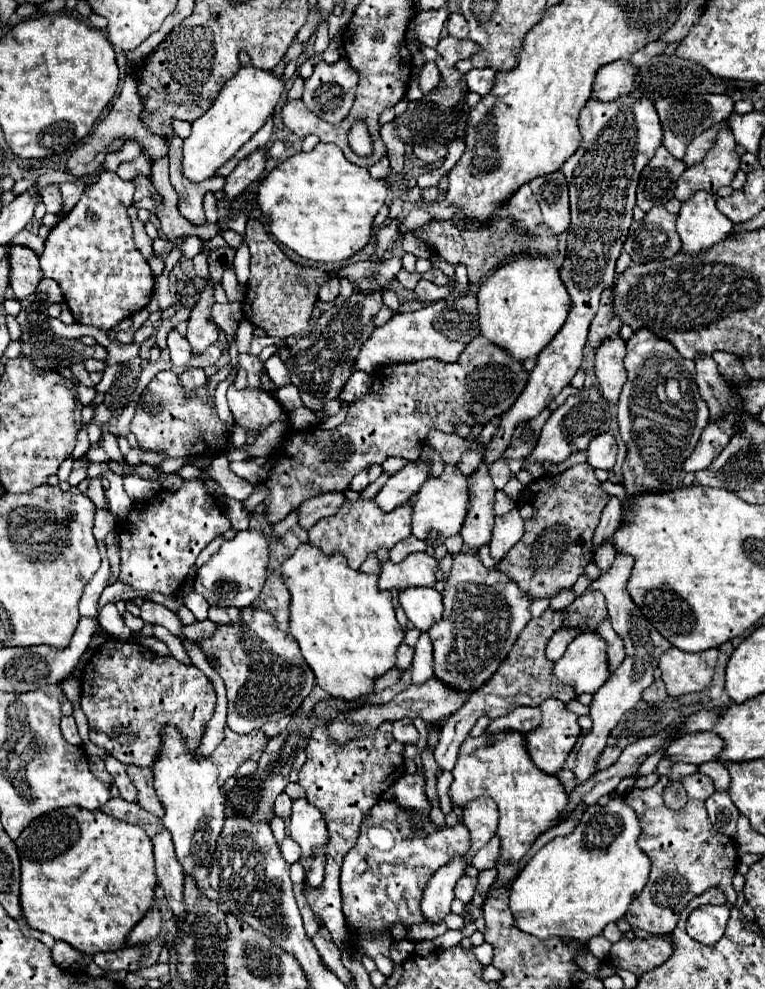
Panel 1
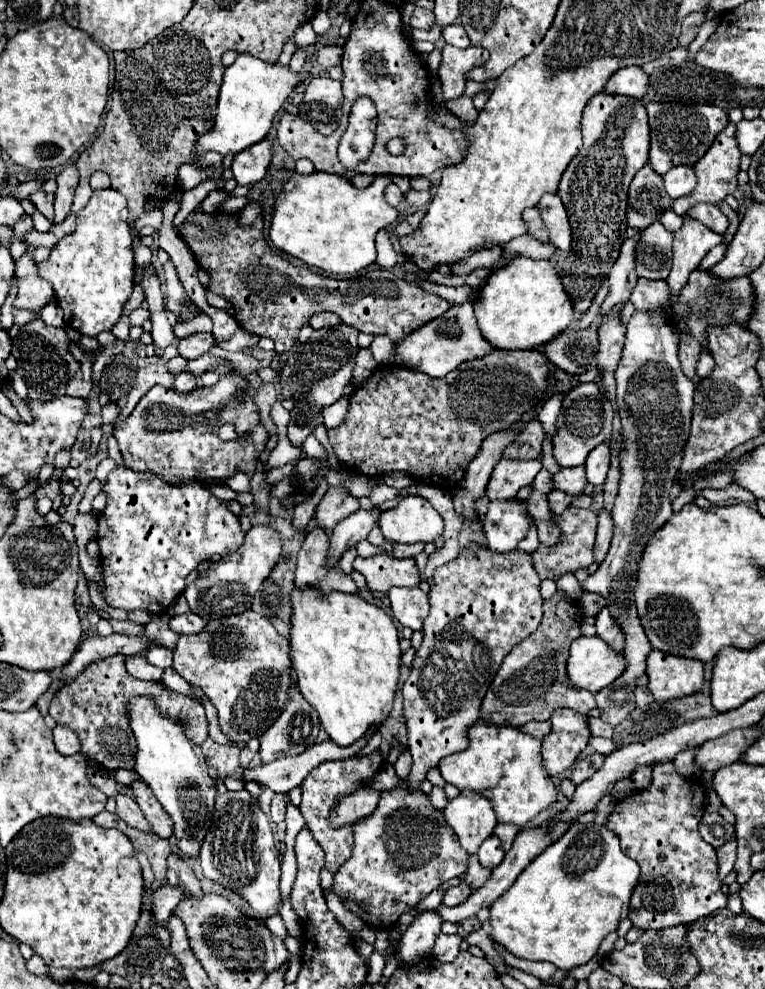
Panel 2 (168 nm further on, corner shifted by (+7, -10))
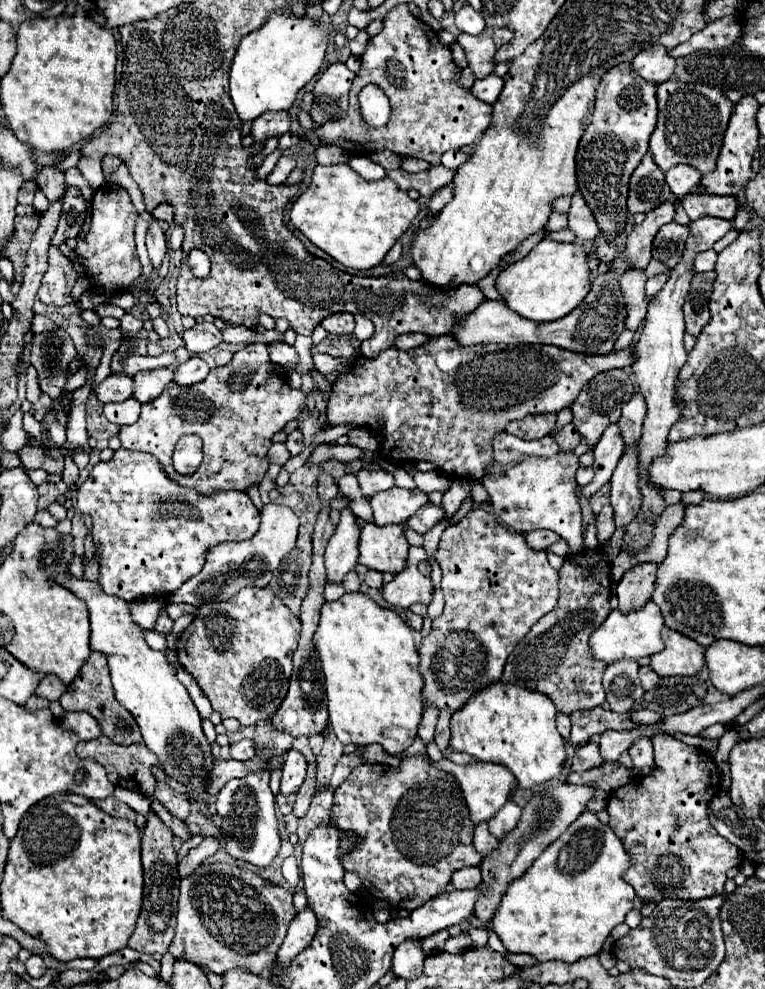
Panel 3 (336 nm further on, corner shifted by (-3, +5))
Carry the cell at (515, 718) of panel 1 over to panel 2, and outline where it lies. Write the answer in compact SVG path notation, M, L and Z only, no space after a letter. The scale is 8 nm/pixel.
M530 721L530 723L526 723L526 725L522 727L522 731L530 733L532 737L544 739L544 737L550 733L550 721L544 721L544 723L540 723L540 721Z

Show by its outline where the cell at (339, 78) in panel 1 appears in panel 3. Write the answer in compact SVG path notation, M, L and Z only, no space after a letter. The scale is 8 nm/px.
M346 64L328 66L314 84L314 102L310 116L316 124L328 120L340 120L348 110L348 92L354 74Z

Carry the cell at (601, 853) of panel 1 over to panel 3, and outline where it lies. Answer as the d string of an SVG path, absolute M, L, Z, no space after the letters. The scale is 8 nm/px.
M586 810L578 816L576 822L568 826L560 840L554 840L540 854L540 858L536 858L534 864L508 886L496 908L496 916L492 918L492 928L500 936L508 952L532 954L540 962L576 962L578 958L598 954L612 928L622 924L626 914L634 908L632 900L636 898L636 892L622 878L630 864L632 856L622 844L622 840L616 836L616 832L608 824L602 824L596 812Z

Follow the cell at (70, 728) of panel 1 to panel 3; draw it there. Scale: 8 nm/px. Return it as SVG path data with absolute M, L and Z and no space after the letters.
M64 712L64 716L60 718L60 726L74 732L80 740L94 740L100 736L96 720L86 712Z

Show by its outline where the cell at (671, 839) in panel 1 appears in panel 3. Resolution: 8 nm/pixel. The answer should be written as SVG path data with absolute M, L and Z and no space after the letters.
M664 734L654 736L654 772L636 776L624 788L610 794L610 826L632 852L632 868L624 880L632 884L644 902L658 904L664 898L702 900L724 892L726 872L738 866L742 852L720 838L708 820L708 802L718 792L720 772L714 760L682 740Z

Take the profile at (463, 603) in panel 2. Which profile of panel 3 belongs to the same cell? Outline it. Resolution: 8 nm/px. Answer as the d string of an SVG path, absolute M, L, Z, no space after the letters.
M470 510L456 526L450 526L444 530L442 534L442 540L440 540L440 546L438 546L438 552L436 552L436 560L440 562L440 568L442 568L442 592L444 592L444 600L446 600L446 606L444 606L444 612L434 618L432 622L432 630L430 634L422 640L418 652L420 652L420 674L424 678L424 688L422 688L422 698L424 698L424 706L434 706L438 710L444 710L448 708L450 714L458 712L464 708L464 704L476 694L480 692L482 688L486 686L492 686L500 680L502 676L502 668L506 664L506 658L512 654L512 650L516 648L516 644L524 638L524 634L528 634L528 630L542 618L546 616L548 612L552 612L556 608L556 602L558 602L558 570L554 570L548 560L546 560L546 554L540 552L540 550L534 550L528 546L524 534L520 532L512 532L508 528L504 528L492 514L488 514L486 510Z

